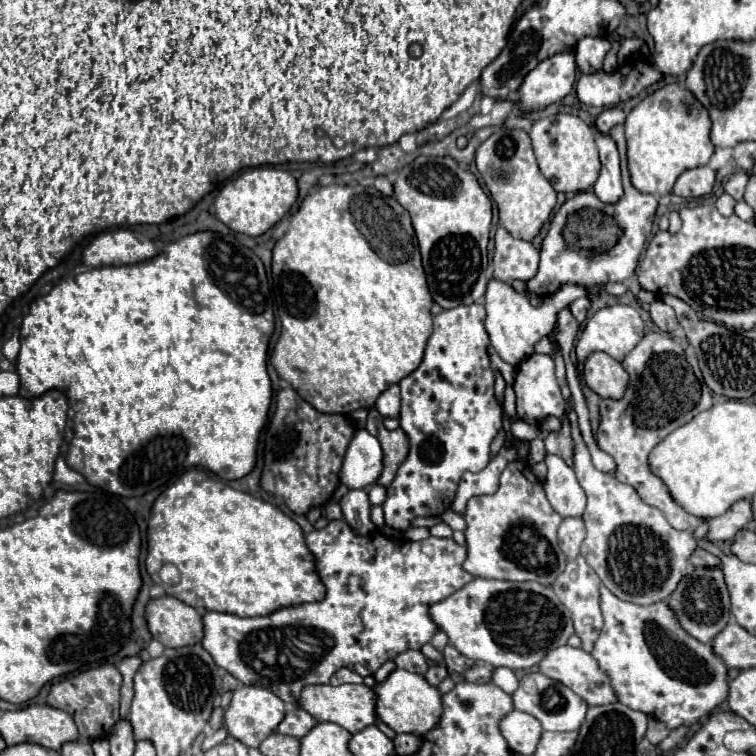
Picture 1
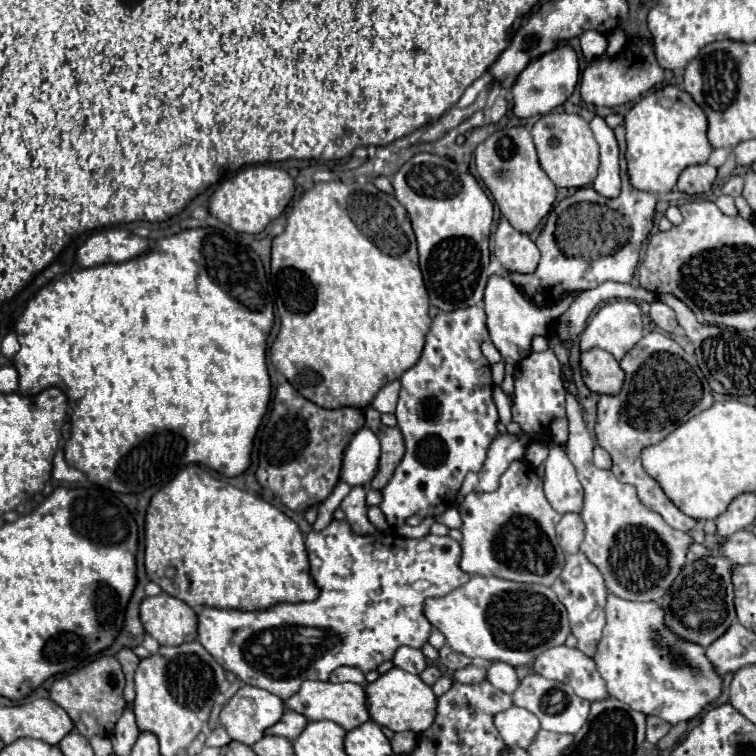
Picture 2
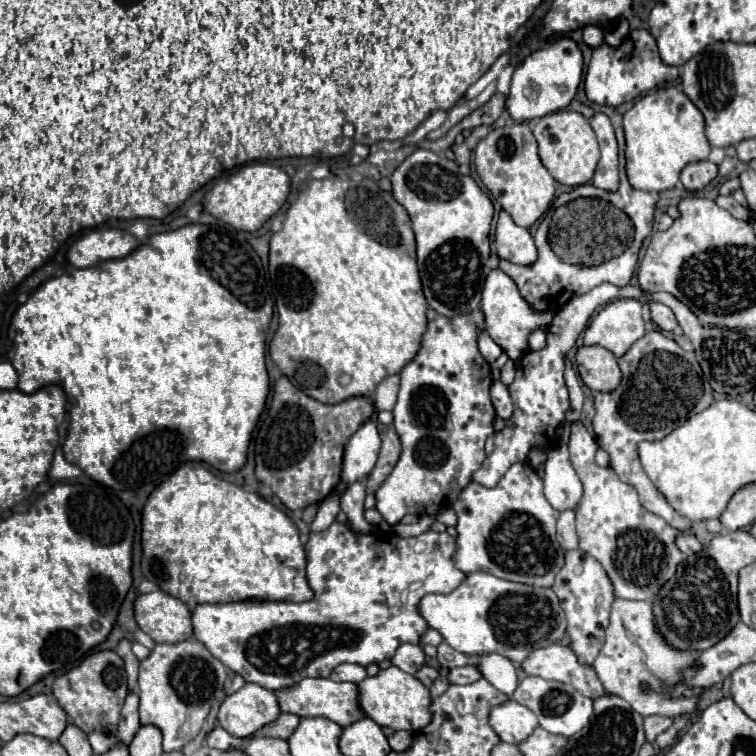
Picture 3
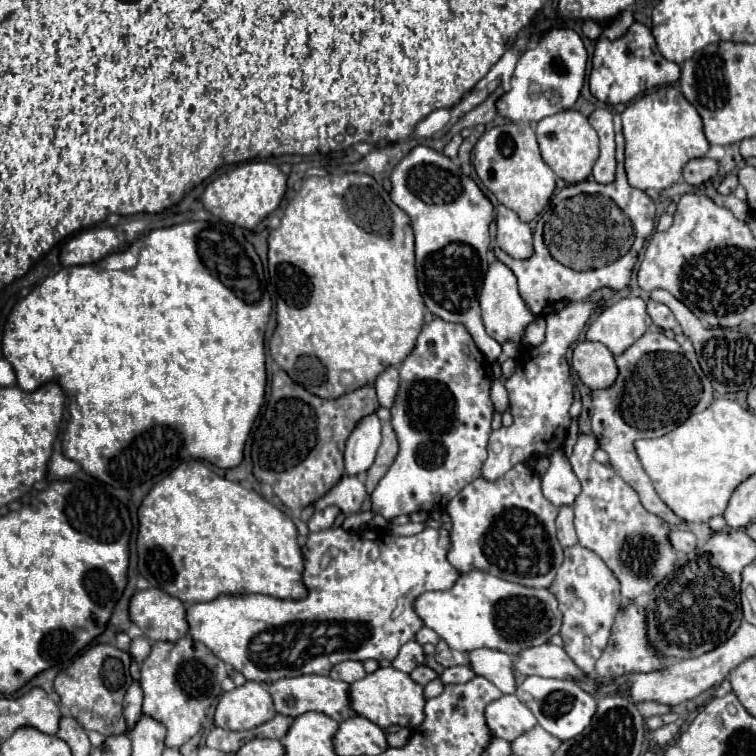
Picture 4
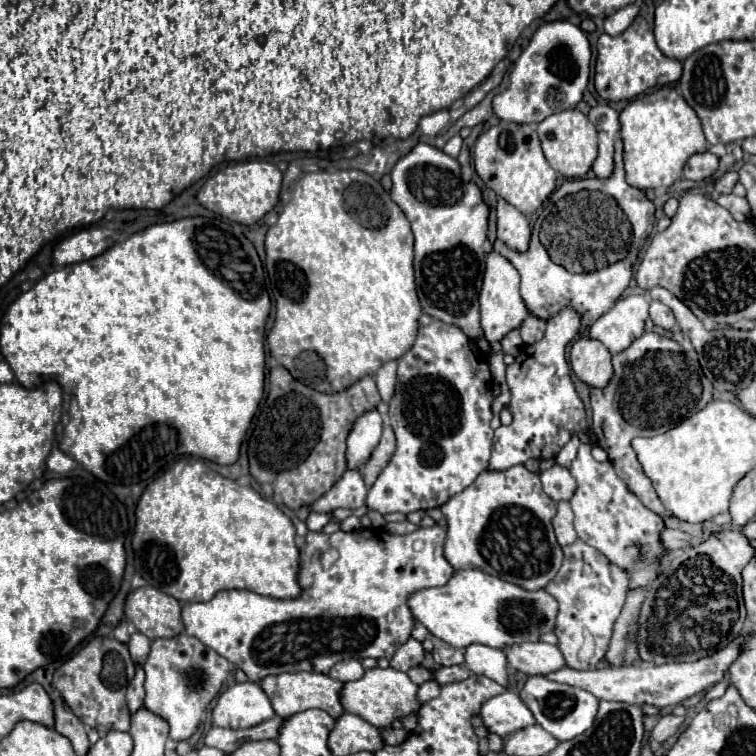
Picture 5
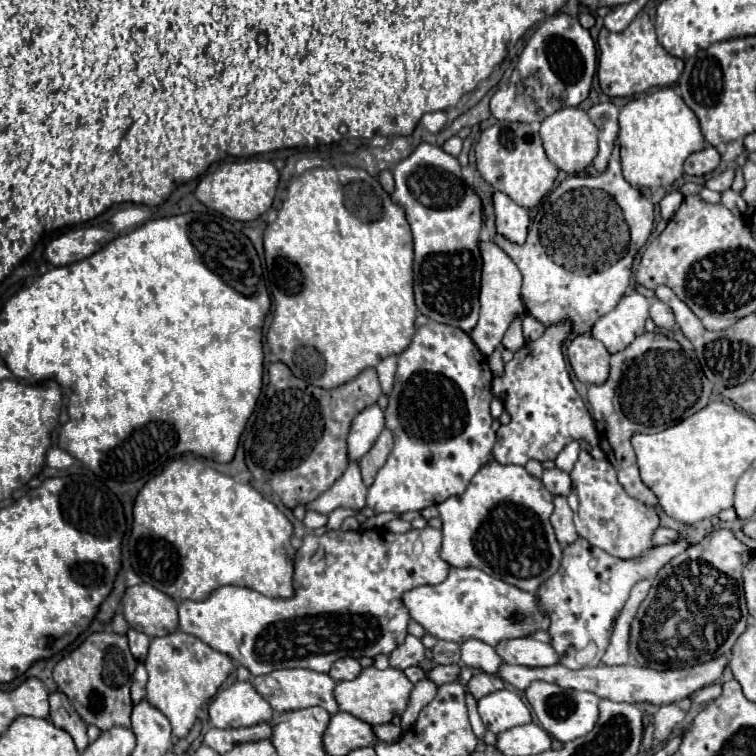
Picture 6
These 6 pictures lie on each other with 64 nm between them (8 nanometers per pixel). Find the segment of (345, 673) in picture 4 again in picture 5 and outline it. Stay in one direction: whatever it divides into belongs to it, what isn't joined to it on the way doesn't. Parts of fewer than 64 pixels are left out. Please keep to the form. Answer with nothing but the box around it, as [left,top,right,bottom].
[328,658,364,682]

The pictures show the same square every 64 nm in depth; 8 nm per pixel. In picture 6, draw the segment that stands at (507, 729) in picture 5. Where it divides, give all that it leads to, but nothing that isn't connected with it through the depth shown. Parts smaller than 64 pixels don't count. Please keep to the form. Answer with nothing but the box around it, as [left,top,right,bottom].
[478,688,530,734]

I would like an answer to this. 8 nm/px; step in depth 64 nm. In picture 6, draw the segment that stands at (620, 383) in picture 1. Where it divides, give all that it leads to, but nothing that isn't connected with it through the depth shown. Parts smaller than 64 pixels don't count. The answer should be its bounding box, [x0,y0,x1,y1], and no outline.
[568,334,610,384]

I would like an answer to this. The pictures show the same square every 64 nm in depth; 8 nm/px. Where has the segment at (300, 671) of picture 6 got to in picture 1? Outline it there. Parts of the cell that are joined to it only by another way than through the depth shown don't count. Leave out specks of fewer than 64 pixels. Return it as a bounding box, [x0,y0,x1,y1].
[296,684,376,734]

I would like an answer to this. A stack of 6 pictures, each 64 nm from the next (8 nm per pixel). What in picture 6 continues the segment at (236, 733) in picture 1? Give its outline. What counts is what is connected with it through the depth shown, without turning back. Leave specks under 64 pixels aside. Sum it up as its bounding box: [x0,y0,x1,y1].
[208,682,274,728]

